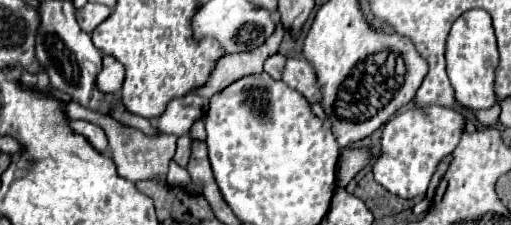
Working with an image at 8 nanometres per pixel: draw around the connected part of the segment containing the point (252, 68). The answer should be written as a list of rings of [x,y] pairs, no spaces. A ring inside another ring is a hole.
[[[278,20],[274,34],[260,48],[254,48],[250,52],[240,52],[240,54],[224,54],[220,60],[216,60],[206,84],[196,88],[194,94],[202,96],[202,98],[210,98],[212,94],[224,90],[228,84],[236,82],[238,78],[262,72],[264,60],[278,52],[284,32],[286,32],[284,24],[280,24],[280,20]]]

